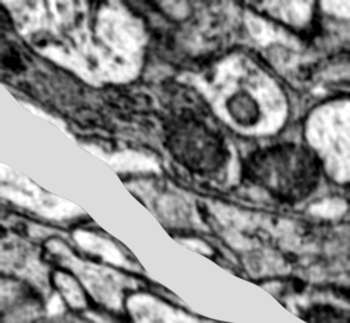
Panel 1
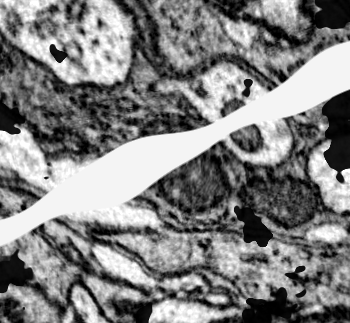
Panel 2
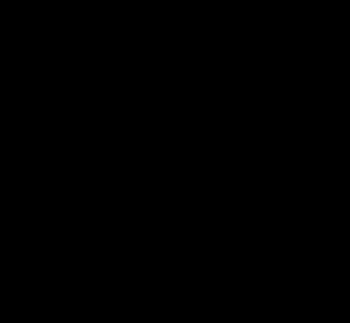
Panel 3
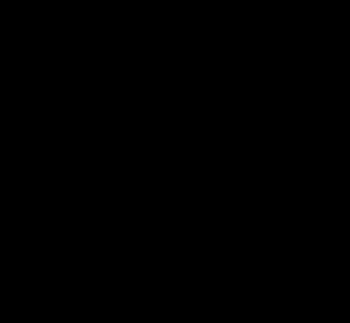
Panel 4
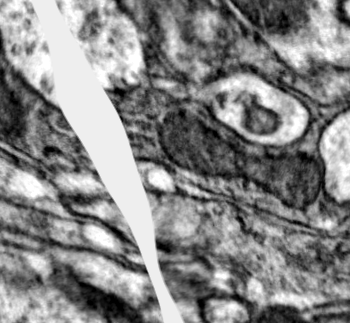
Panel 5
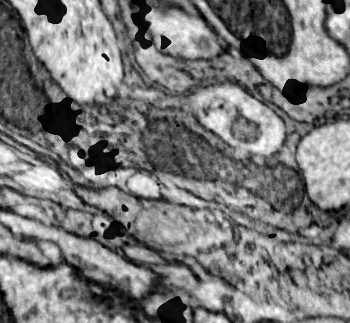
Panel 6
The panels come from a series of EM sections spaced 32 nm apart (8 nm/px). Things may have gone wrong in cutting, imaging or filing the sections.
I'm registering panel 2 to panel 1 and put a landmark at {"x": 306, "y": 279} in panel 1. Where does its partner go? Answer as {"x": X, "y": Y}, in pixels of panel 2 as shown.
{"x": 314, "y": 297}

